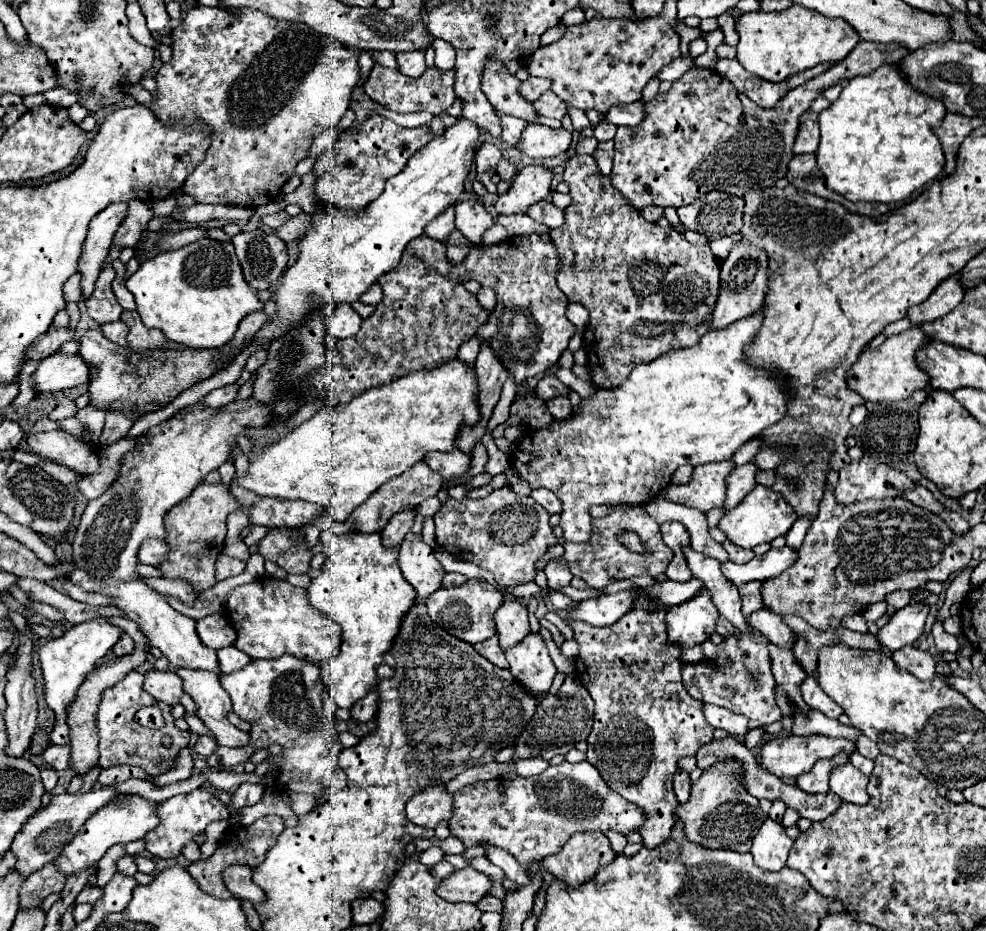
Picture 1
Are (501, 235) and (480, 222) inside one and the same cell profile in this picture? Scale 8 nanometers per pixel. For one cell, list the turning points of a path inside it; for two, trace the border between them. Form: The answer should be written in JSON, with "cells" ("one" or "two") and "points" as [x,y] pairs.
{"cells":"two","points":[[480,244],[483,235],[489,231],[489,229],[495,224],[495,222]]}

